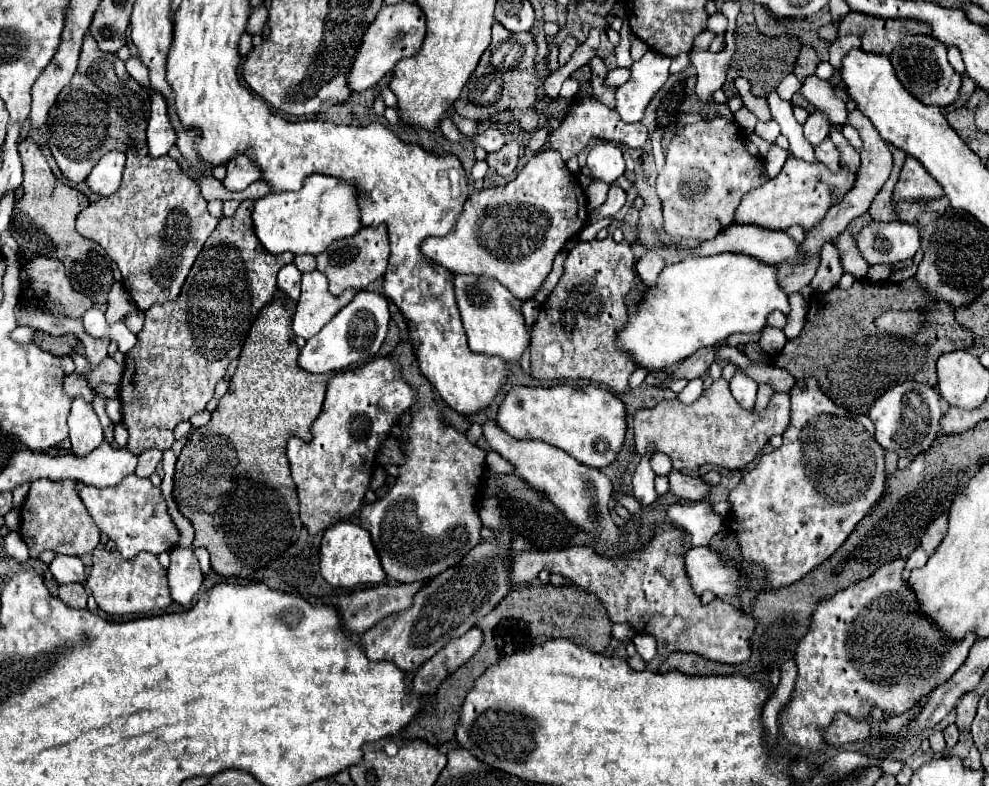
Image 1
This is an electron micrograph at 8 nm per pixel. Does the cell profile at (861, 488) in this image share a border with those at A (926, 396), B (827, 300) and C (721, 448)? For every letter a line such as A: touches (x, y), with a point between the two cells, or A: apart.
A: touches (874, 433)
B: touches (831, 398)
C: touches (789, 413)

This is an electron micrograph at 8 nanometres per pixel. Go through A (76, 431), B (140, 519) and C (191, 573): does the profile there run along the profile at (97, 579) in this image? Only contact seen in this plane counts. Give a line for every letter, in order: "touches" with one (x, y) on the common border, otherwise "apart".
A: apart
B: touches (136, 556)
C: touches (168, 586)

